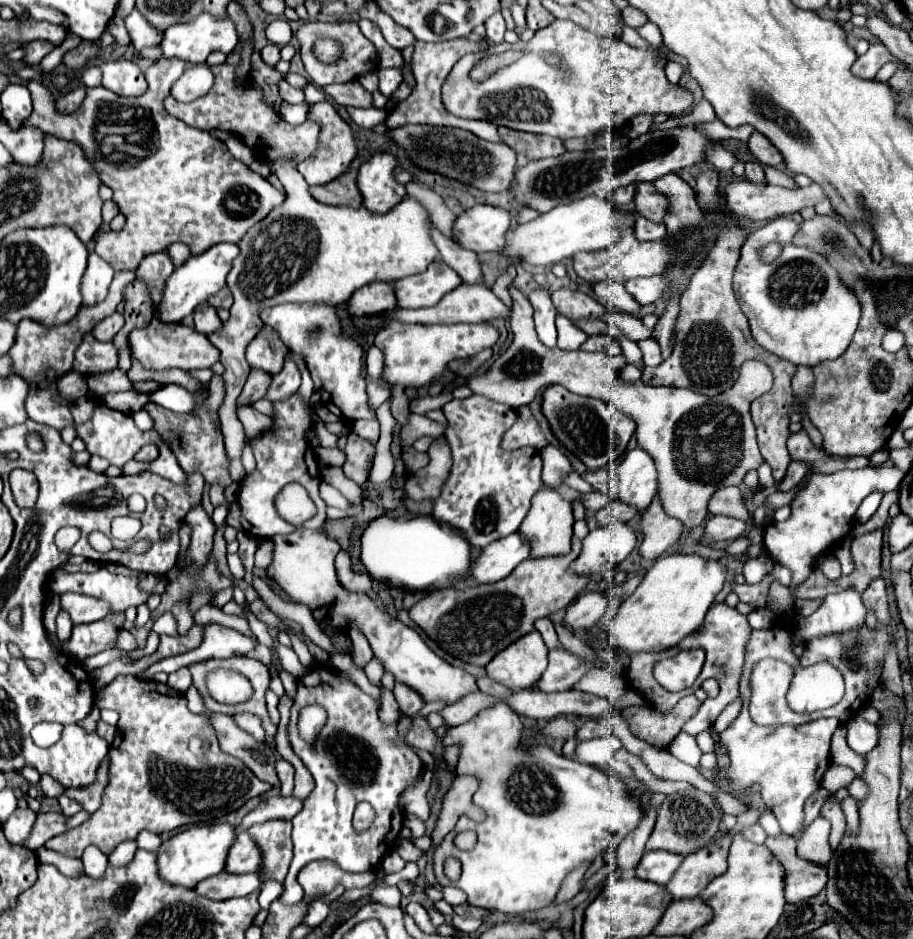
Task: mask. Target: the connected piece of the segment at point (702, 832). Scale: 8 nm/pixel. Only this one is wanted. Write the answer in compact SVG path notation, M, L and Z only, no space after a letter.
M688 787L682 791L676 791L672 795L666 795L666 799L658 807L658 817L656 817L656 827L646 843L646 849L662 849L668 853L678 853L678 855L690 855L696 849L702 849L708 845L708 841L714 839L718 833L720 825L720 809L716 805L716 799L700 789Z

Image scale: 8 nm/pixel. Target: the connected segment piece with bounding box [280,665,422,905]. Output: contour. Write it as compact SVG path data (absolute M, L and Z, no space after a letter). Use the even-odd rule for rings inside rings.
M318 665L298 681L298 695L292 705L288 727L290 743L294 753L312 773L316 787L308 799L304 799L304 809L292 819L294 859L284 879L284 895L280 897L284 905L296 905L302 900L304 891L296 881L296 875L306 863L330 859L350 873L374 871L398 839L404 821L400 797L422 775L422 759L408 745L398 743L398 727L384 725L378 719L378 709L378 699L366 695L330 667ZM308 705L320 705L328 713L328 719L316 737L316 745L306 743L298 733L300 711ZM324 779L334 785L324 785ZM360 801L368 801L376 809L376 821L364 833L356 833L352 827L352 813Z

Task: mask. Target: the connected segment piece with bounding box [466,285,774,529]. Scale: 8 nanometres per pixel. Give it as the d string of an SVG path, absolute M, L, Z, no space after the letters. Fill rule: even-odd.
M510 285L508 291L512 295L512 307L516 309L516 317L510 321L514 339L506 353L498 355L490 369L468 379L466 385L472 393L518 409L522 405L530 405L540 389L564 385L572 393L598 397L618 405L618 409L630 413L636 421L638 445L646 449L658 465L658 497L664 511L670 517L680 519L688 529L698 527L704 521L708 497L718 487L724 483L742 483L750 469L760 467L762 455L758 451L756 431L750 419L750 403L772 389L774 377L766 363L746 361L734 387L716 397L706 397L686 387L648 387L642 381L622 381L608 365L610 357L604 353L562 351L540 345L534 331L530 301L514 285Z

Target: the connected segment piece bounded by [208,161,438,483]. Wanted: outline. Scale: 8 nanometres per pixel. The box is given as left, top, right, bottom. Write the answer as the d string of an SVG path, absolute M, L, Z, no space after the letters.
M276 161L276 165L270 165L272 173L280 179L280 183L286 187L286 201L280 205L280 209L274 209L260 225L254 225L238 243L240 255L236 257L232 271L228 273L228 287L234 297L234 305L230 307L230 319L222 323L222 329L208 335L214 347L220 349L220 363L226 367L224 383L226 383L226 399L220 407L220 425L224 433L224 445L228 453L228 473L234 483L240 483L246 473L242 467L242 449L246 443L244 427L236 417L236 399L246 383L246 377L250 373L250 365L246 361L246 345L254 339L254 335L260 331L262 321L258 317L260 309L280 305L280 303L304 303L304 301L328 301L332 305L346 303L350 295L372 281L398 281L408 275L416 275L424 271L432 261L438 259L438 249L430 237L430 213L422 203L418 203L412 197L404 197L394 209L388 213L374 213L366 207L348 207L348 205L322 205L318 203L310 191L308 183L300 177L296 165L288 165L288 161Z

